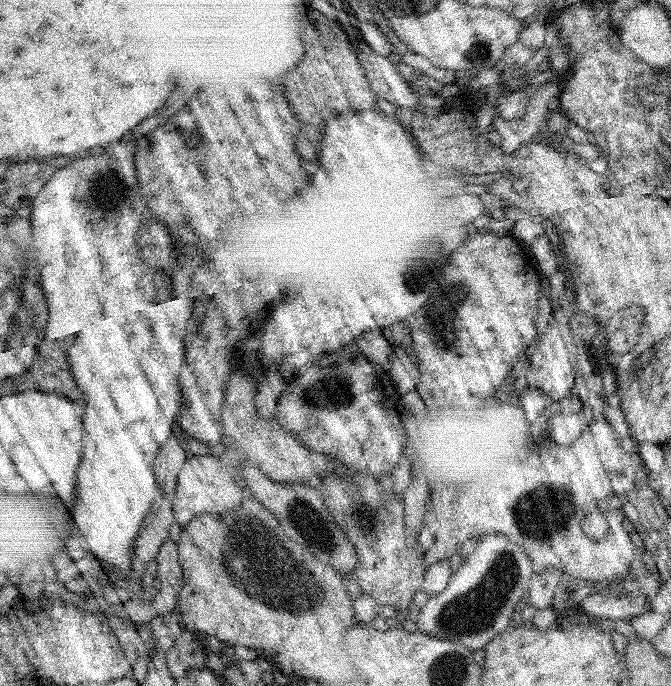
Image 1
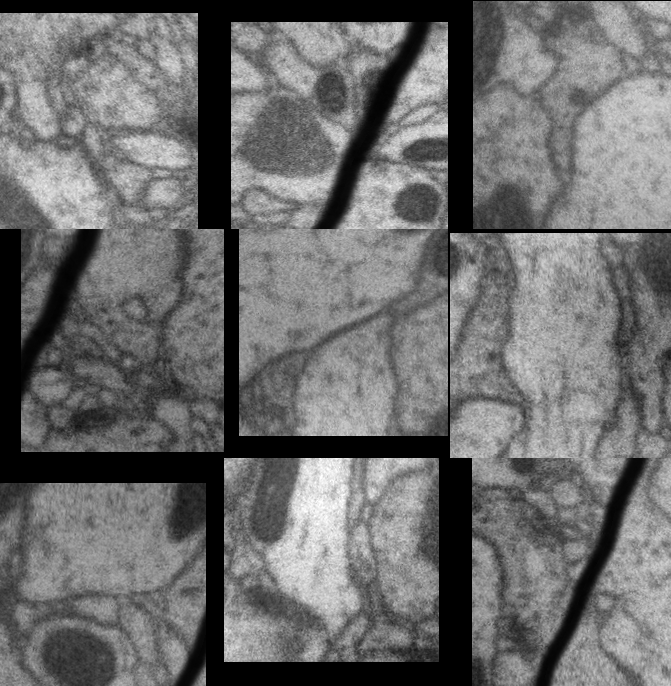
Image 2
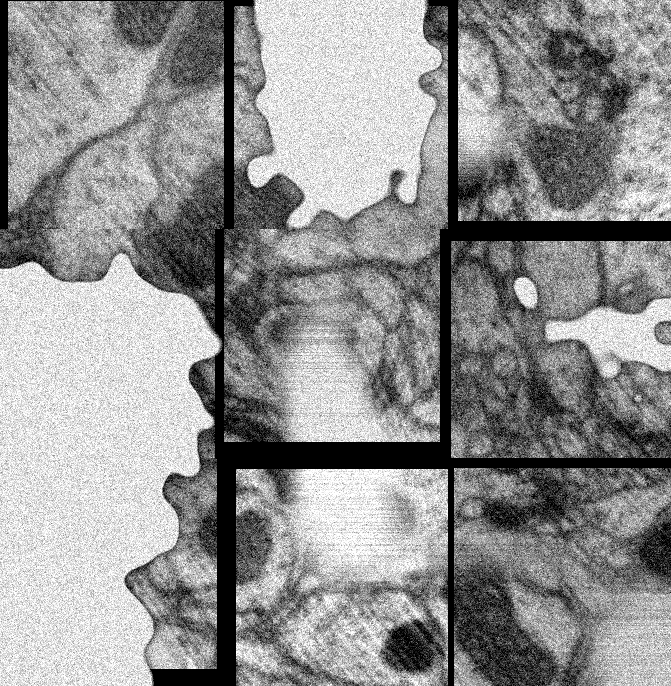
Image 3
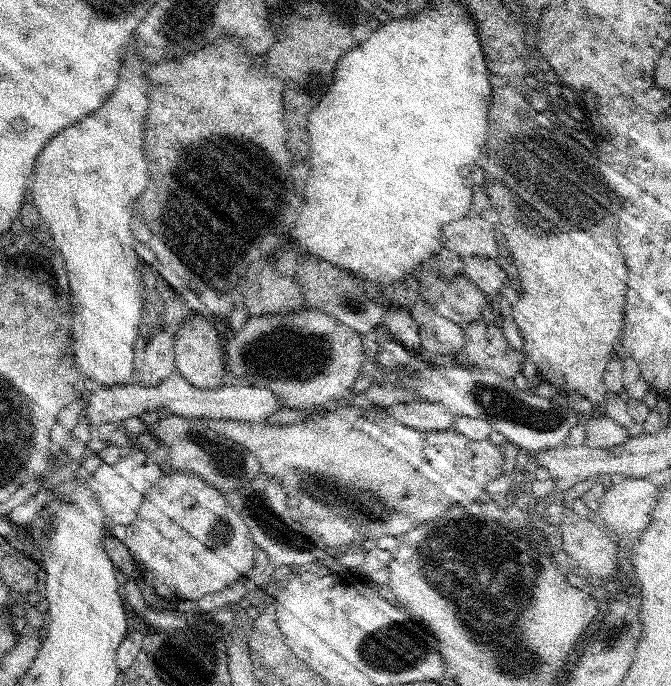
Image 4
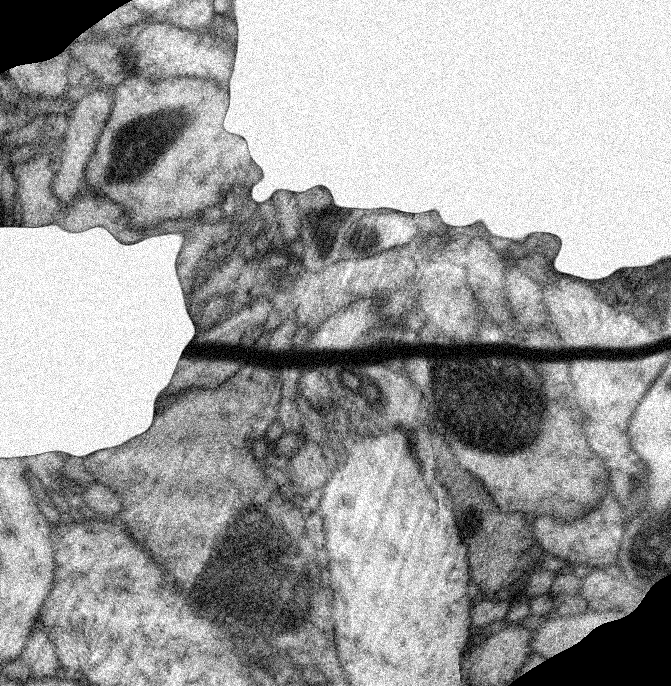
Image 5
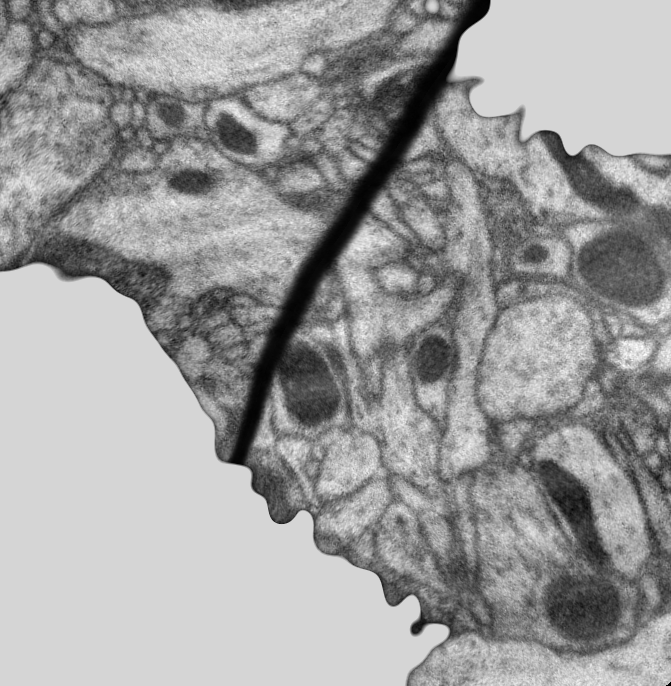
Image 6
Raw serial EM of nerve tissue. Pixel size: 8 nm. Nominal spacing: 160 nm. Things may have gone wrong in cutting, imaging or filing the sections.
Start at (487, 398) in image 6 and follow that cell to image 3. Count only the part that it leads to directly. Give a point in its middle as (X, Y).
(208, 531)

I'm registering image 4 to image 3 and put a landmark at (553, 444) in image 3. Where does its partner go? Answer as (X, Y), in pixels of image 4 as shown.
(571, 427)

